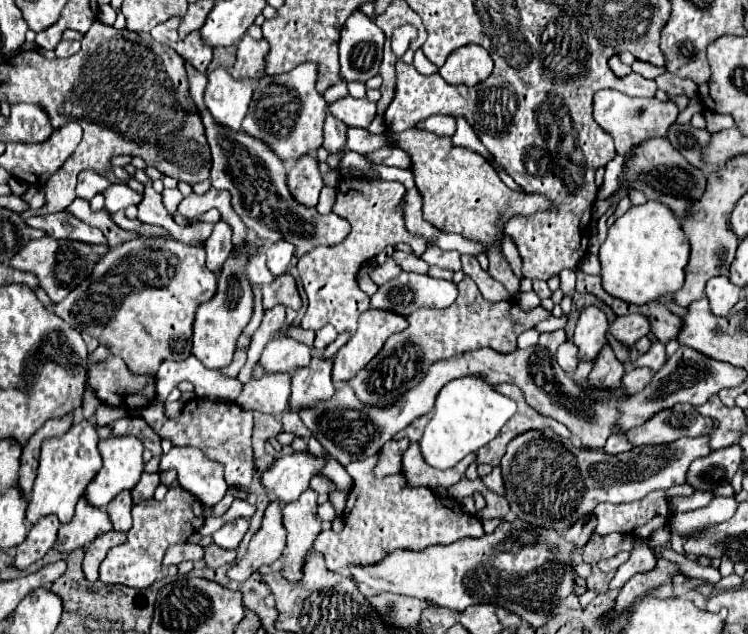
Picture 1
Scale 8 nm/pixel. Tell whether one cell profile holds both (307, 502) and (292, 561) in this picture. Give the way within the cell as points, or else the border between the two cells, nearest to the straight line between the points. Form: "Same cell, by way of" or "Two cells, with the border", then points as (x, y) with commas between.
Same cell, by way of (301, 532)

